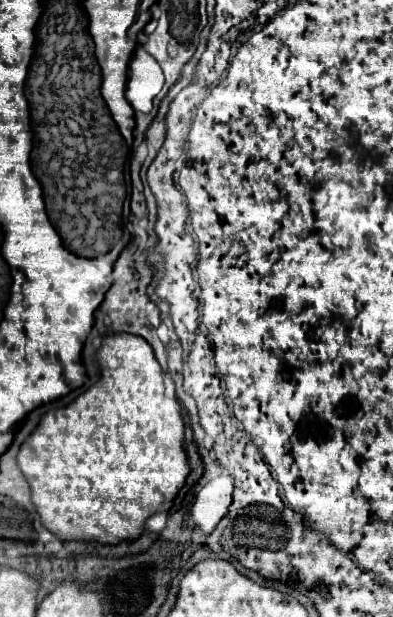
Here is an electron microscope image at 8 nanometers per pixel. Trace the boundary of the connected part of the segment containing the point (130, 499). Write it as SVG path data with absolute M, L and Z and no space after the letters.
M108 334L102 338L100 346L100 356L96 358L100 366L100 380L90 386L84 394L80 394L72 404L56 410L48 410L44 418L40 418L36 430L26 438L26 442L20 446L16 462L18 468L22 470L24 478L28 480L30 486L30 498L32 504L36 506L36 512L40 514L44 526L52 534L56 534L62 540L96 540L104 544L118 544L124 538L138 538L144 522L150 514L158 511L169 511L176 496L176 492L184 486L186 476L188 476L188 466L186 466L186 454L182 448L184 442L184 420L180 414L180 404L174 398L166 398L164 394L164 382L162 382L162 368L154 356L154 350L148 346L148 342L140 336L134 334Z

